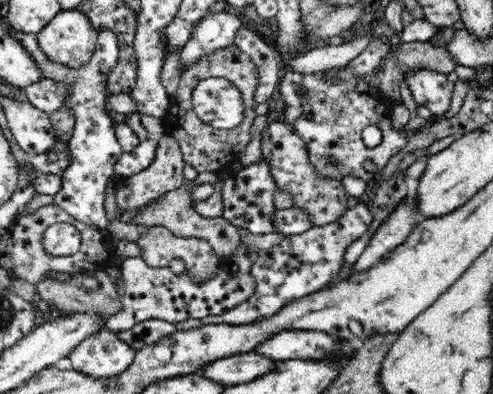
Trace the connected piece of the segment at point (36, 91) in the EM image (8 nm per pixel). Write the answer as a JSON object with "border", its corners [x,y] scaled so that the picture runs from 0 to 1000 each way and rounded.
{"border":[[[83,198],[83,203],[63,211],[47,226],[57,259],[93,287],[122,277],[136,254],[136,216],[124,206]]]}

